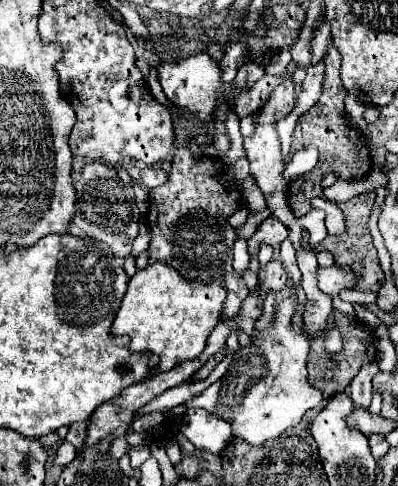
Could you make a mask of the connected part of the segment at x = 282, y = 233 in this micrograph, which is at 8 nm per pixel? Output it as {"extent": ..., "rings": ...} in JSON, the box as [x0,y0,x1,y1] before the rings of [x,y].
{"extent":[247,217,289,257],"rings":[[[277,217],[265,219],[259,225],[259,229],[255,231],[255,235],[247,241],[249,243],[249,255],[255,257],[259,253],[259,245],[261,243],[269,243],[271,247],[279,245],[287,235],[289,235],[289,227],[285,223],[281,223]]]}

